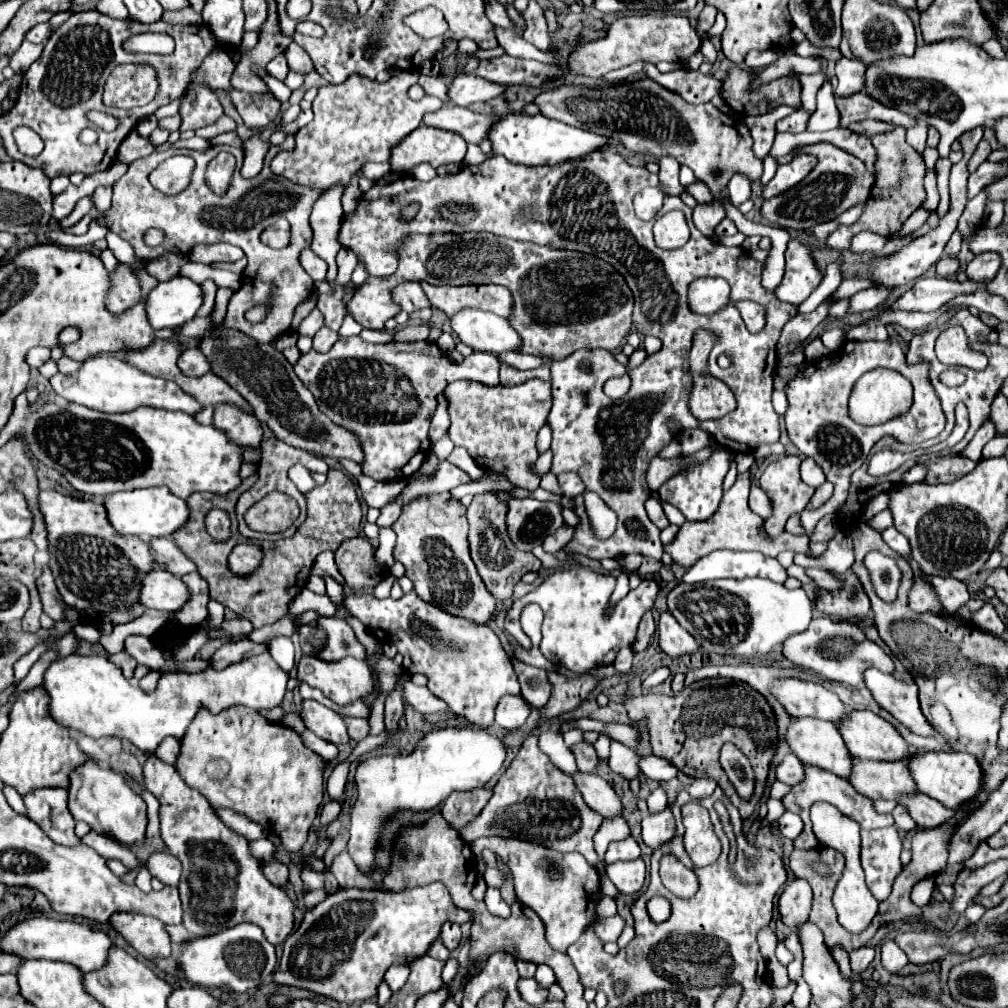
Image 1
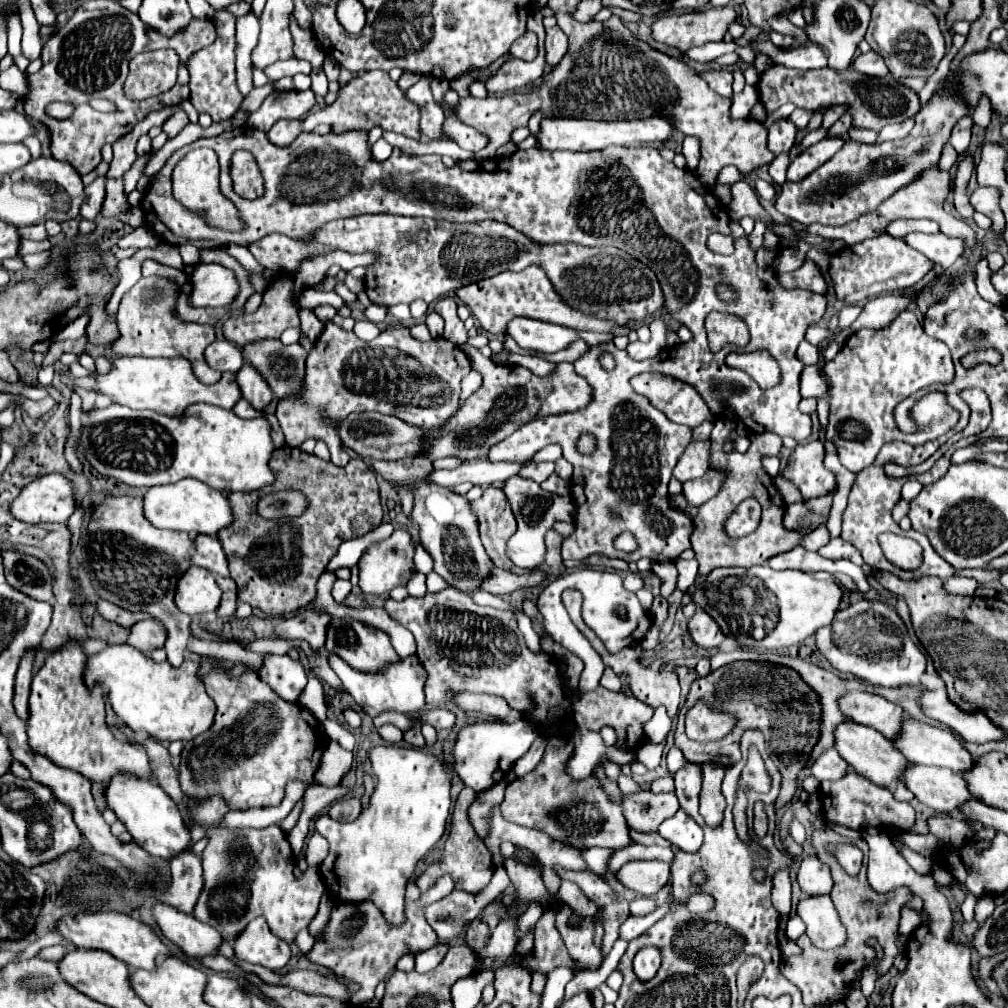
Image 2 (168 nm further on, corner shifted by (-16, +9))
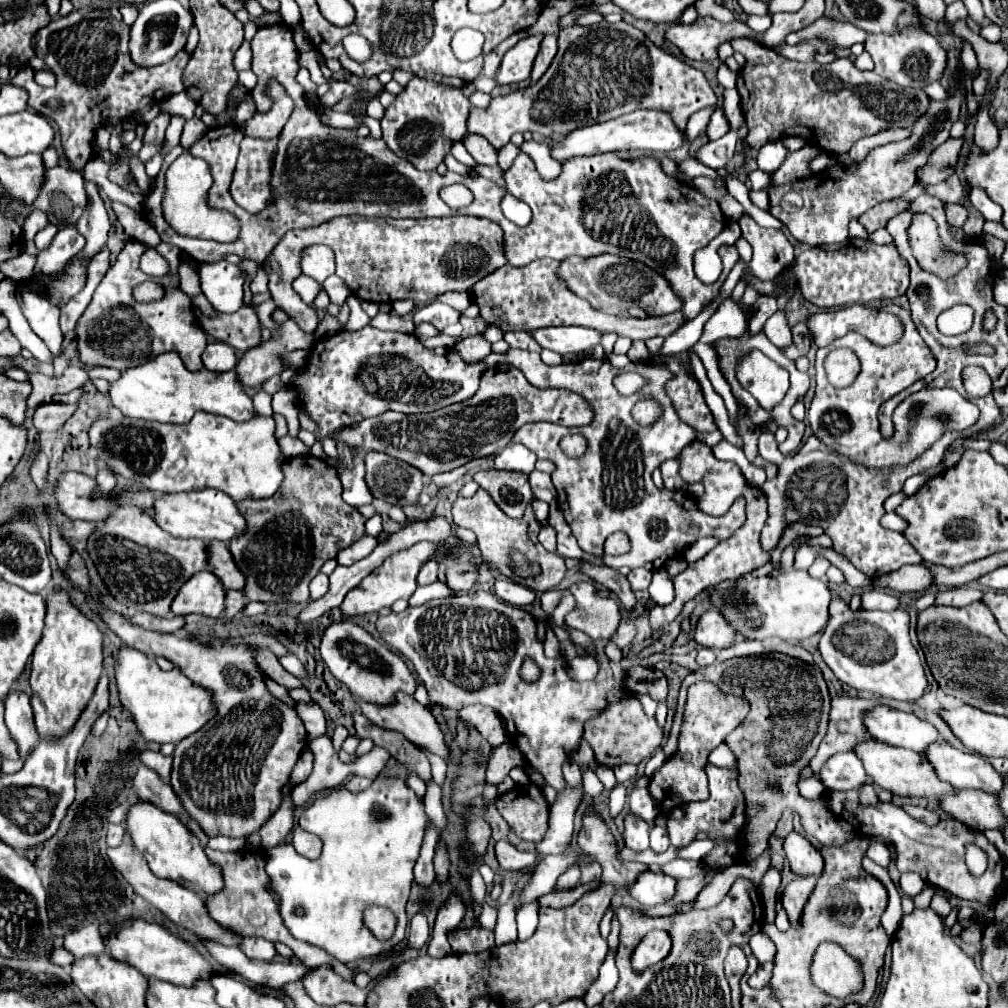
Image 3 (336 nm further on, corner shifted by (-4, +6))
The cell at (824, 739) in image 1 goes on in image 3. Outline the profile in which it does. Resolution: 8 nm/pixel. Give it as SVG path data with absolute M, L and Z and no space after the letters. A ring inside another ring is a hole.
M866 741L856 745L854 753L862 759L868 777L872 779L874 785L880 785L888 789L892 795L902 795L902 797L926 797L930 801L938 801L942 797L954 795L958 789L940 781L936 777L936 771L932 769L930 761L918 755L916 751L910 749L898 749L880 741Z

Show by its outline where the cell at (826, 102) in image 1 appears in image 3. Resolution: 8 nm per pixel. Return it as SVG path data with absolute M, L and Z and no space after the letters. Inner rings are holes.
M820 17L816 23L808 25L802 31L796 31L786 37L788 45L796 45L800 41L808 41L812 37L822 37L828 43L834 43L836 47L852 47L854 43L864 43L866 33L862 29L856 29L850 23L840 23L828 17Z

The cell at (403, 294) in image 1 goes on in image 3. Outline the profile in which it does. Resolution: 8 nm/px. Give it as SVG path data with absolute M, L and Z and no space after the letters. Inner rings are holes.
M442 303L424 305L424 307L416 309L414 315L412 315L414 325L418 325L418 323L432 323L432 325L438 327L440 331L442 331L446 325L458 323L458 319L460 319L460 311L454 311L452 307L442 305Z

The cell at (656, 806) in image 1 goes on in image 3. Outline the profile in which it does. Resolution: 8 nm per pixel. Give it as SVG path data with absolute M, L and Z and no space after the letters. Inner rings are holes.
M629 811L626 821L624 821L624 843L626 847L630 847L632 851L646 851L648 849L648 831L650 831L650 823L646 823L644 819L640 819L638 815L634 815Z

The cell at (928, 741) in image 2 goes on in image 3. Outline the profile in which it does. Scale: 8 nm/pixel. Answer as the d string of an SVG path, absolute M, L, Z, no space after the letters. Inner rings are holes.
M940 743L930 745L926 757L934 765L938 777L956 789L980 789L998 795L1004 787L1002 775L982 755L964 753L948 743Z

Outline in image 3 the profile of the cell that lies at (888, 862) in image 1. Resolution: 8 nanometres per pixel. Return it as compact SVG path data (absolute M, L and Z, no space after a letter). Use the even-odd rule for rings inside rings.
M904 873L904 875L900 877L900 889L902 889L908 897L918 895L918 893L922 891L922 887L924 887L924 881L922 881L922 877L916 875L916 873Z

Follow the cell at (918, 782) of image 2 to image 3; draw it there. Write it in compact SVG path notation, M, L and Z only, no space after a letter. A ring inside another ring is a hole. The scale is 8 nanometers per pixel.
M962 789L954 797L944 797L940 803L954 819L970 827L1002 831L1006 825L1006 817L998 807L998 797L992 797L990 793Z

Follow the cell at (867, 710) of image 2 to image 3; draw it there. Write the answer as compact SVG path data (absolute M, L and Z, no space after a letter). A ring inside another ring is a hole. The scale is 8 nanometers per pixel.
M890 707L872 709L864 723L878 741L892 747L912 749L920 755L928 749L928 745L944 741L932 723L918 719L914 713L896 711Z

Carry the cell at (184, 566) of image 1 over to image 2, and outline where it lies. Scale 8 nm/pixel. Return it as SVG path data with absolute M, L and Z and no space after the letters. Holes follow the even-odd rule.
M198 534L194 538L194 554L192 554L192 564L206 568L214 574L220 576L228 576L228 562L224 556L224 550L220 546L220 542L216 542L214 536L204 536Z

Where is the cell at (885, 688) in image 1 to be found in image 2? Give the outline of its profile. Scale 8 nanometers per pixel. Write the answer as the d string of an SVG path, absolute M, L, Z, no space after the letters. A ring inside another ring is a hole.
M944 688L938 690L920 690L918 702L922 706L922 712L932 718L942 722L944 726L948 726L950 730L954 730L956 734L960 734L966 742L990 742L990 740L1000 740L1004 738L1004 732L994 726L984 712L976 712L976 714L966 714L960 708L956 708L950 700Z

